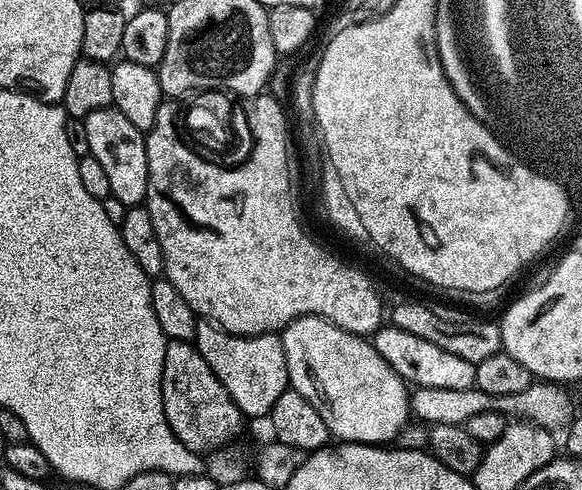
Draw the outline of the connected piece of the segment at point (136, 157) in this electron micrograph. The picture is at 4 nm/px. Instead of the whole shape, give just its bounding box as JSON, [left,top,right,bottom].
[82,107,148,206]

